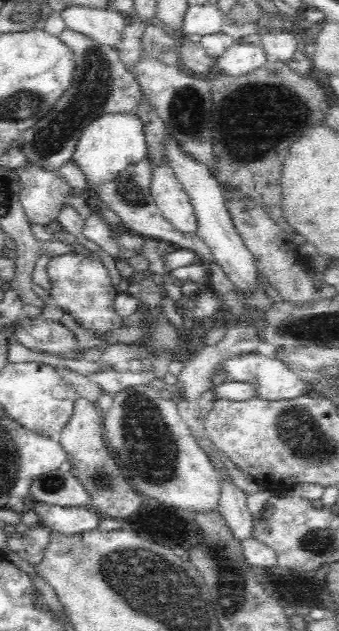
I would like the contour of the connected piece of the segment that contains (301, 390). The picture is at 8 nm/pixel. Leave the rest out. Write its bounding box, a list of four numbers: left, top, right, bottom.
[219,353,310,402]

